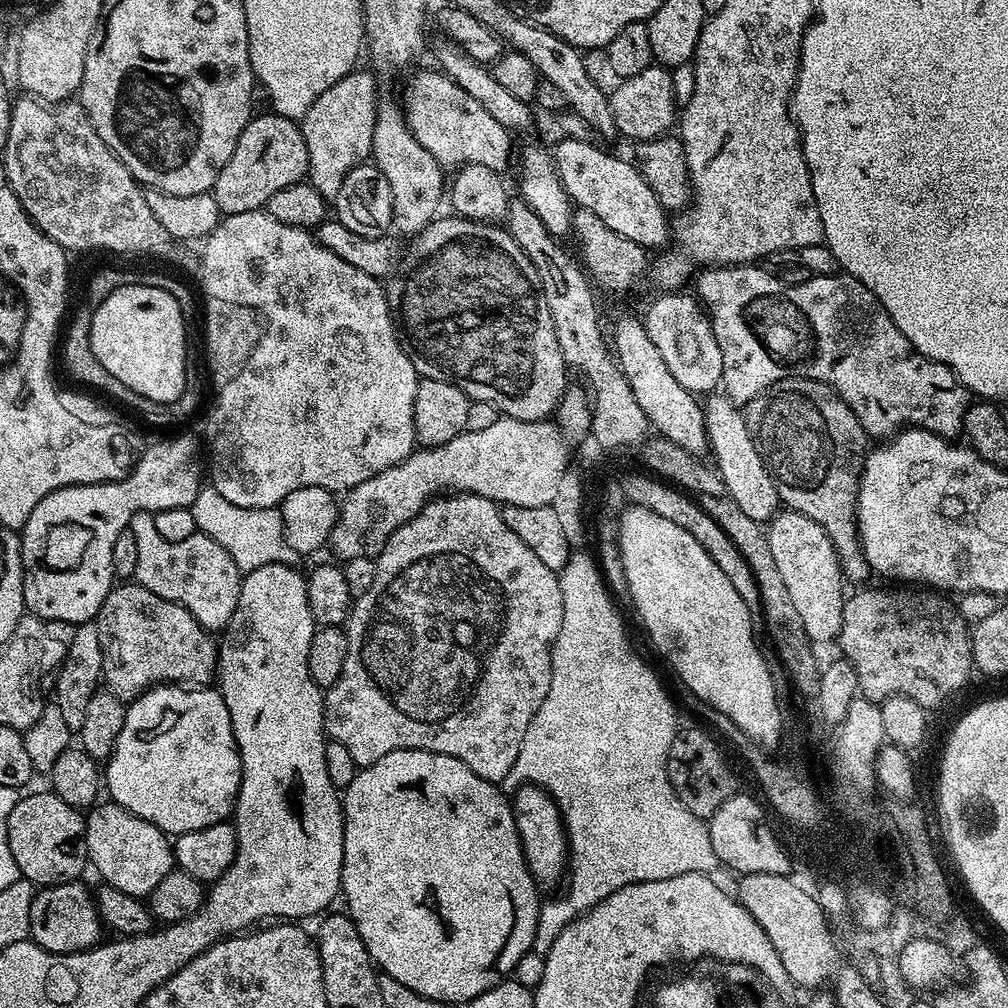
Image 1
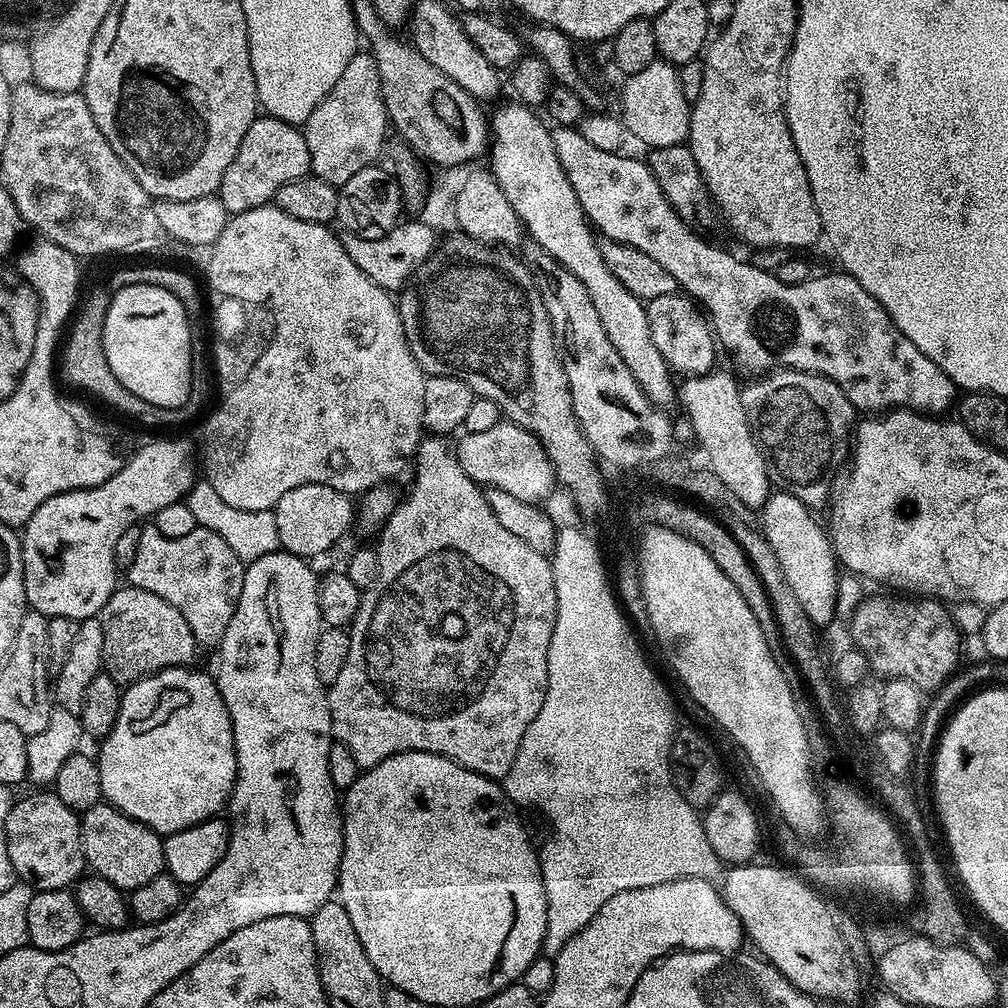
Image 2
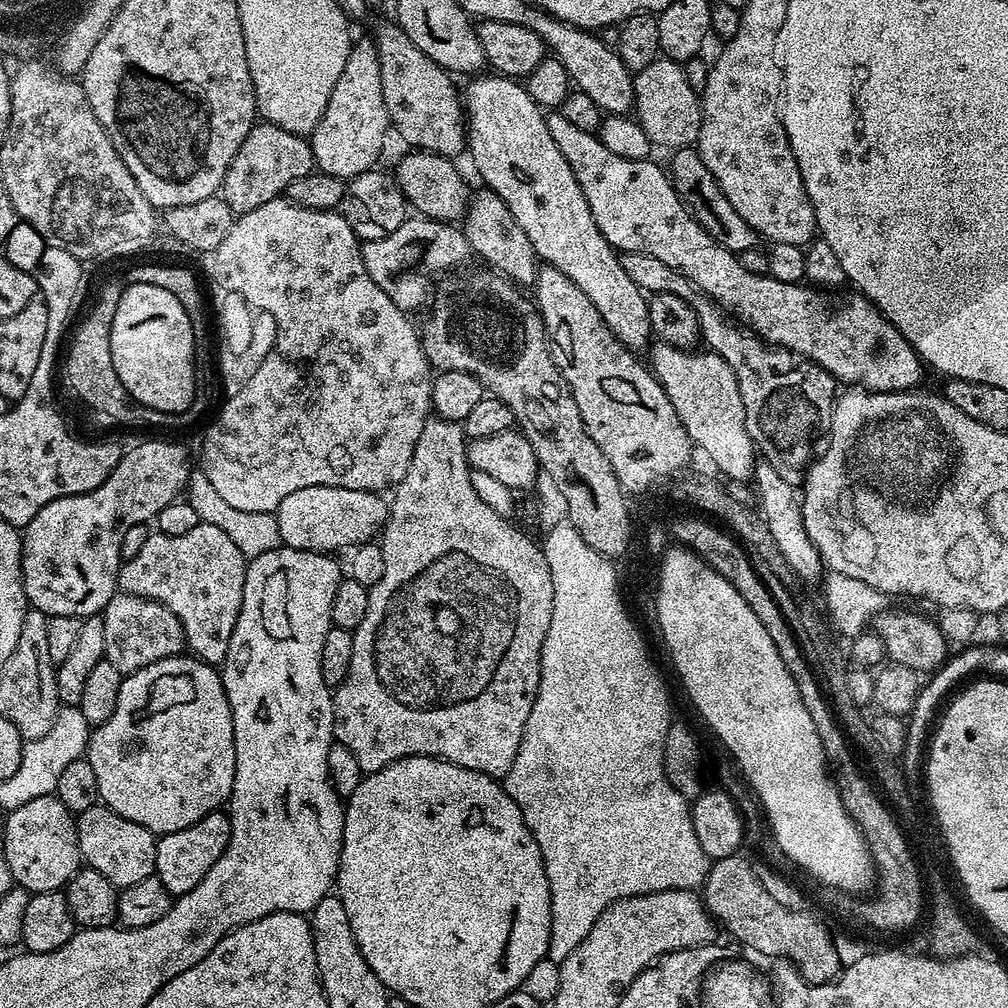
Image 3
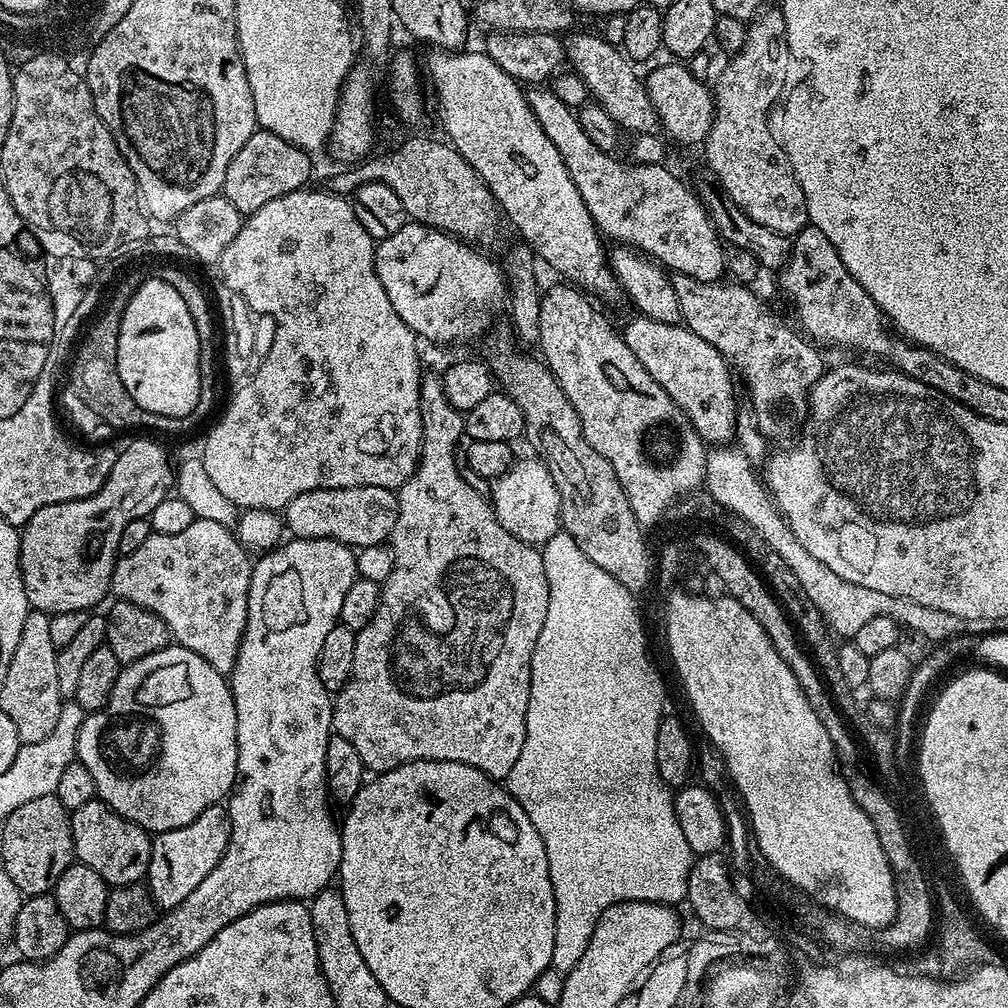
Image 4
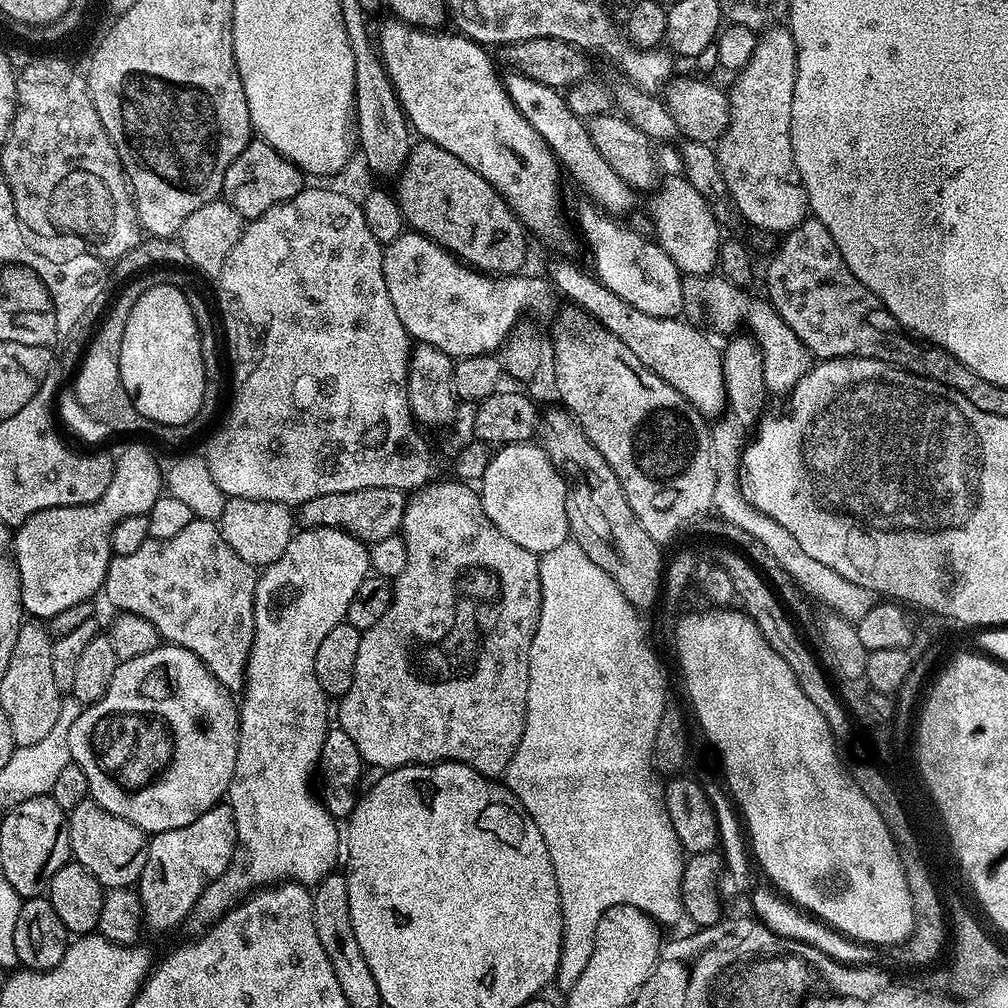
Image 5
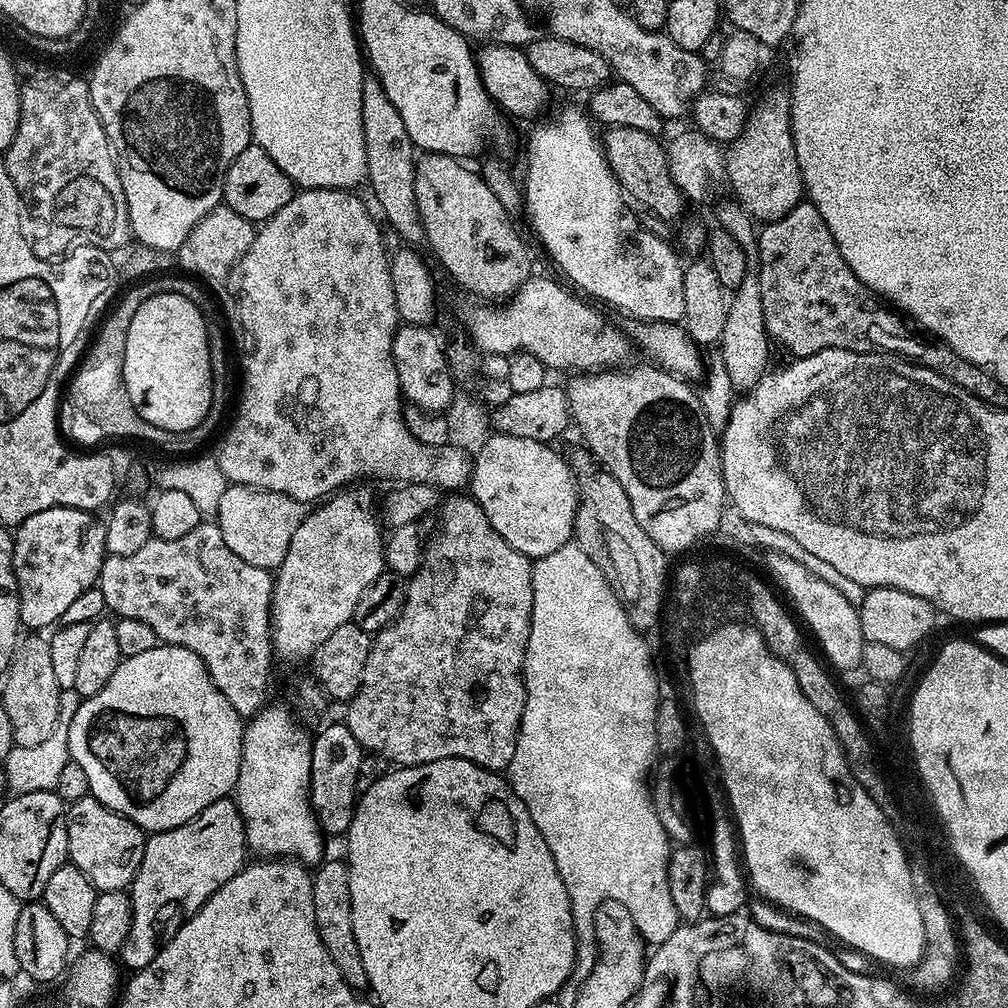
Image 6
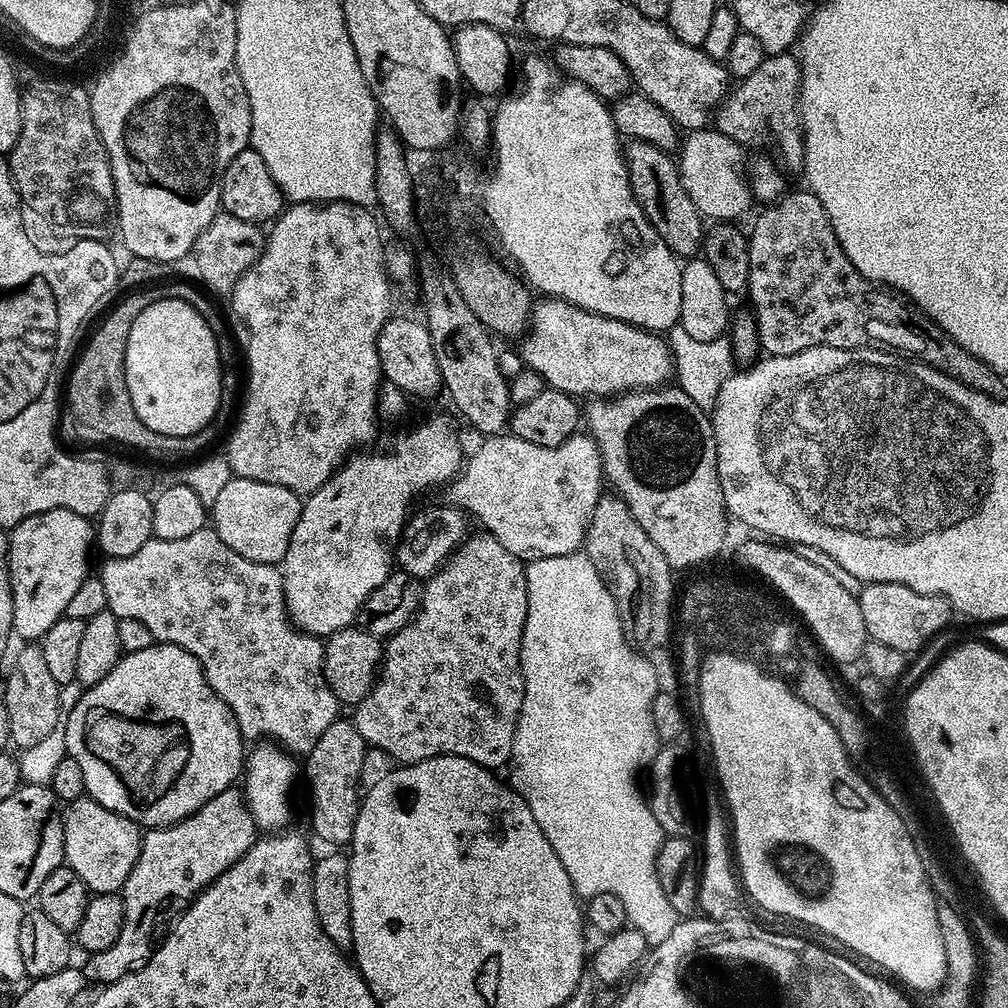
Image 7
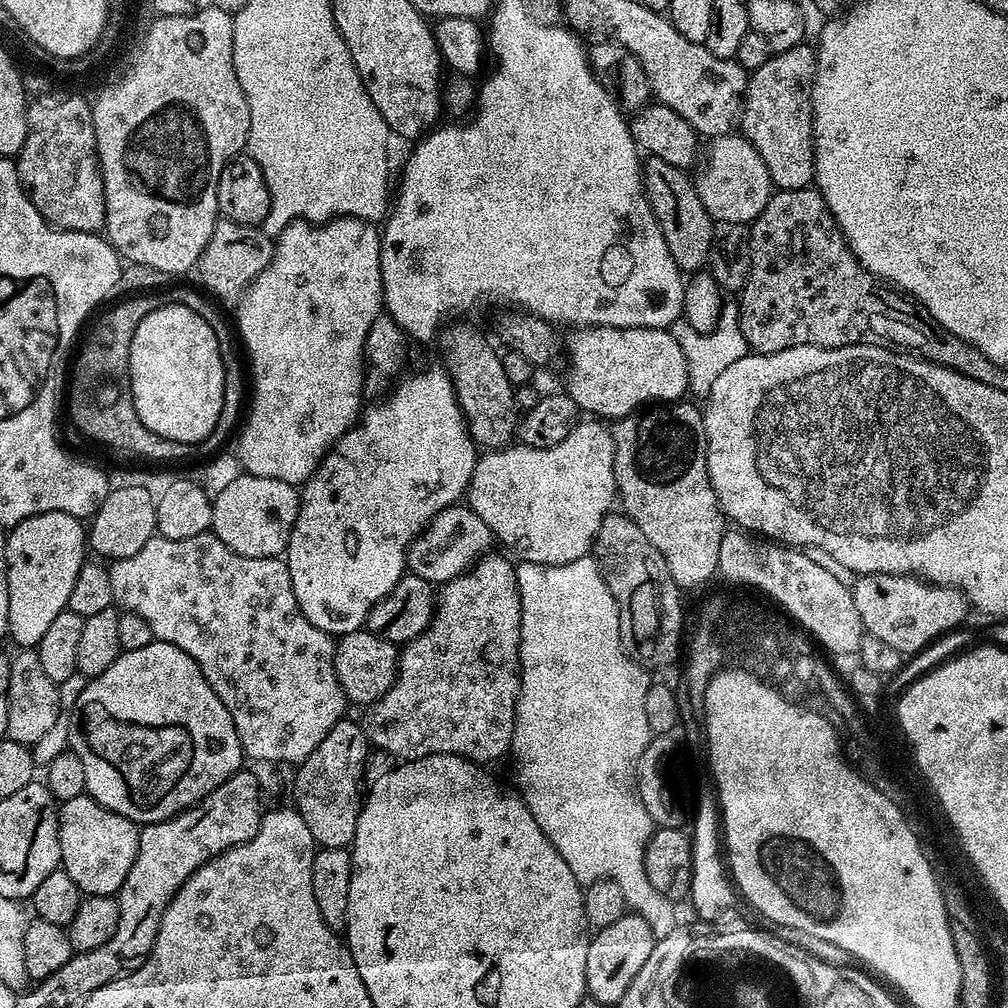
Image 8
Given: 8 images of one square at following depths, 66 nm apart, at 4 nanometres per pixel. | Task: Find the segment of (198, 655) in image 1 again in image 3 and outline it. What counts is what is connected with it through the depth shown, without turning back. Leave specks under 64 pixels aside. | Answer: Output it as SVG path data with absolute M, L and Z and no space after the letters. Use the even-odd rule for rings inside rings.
M117 591L104 608L106 650L104 659L114 658L122 674L137 672L162 658L181 655L185 651L184 631L174 614L157 600L147 600L129 592Z

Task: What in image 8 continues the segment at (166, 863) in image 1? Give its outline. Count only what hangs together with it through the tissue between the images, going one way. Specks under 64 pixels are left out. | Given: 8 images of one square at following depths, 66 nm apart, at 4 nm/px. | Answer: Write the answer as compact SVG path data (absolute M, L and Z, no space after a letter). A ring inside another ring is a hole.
M82 795L59 805L60 863L84 896L116 896L138 854L140 828L130 818L112 812L94 797Z

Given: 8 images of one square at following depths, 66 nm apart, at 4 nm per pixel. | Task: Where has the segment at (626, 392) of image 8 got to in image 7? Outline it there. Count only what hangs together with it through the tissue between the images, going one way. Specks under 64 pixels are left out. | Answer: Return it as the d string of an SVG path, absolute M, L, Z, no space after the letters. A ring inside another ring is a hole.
M544 298L541 301L532 309L530 331L519 341L518 351L525 365L541 374L547 387L557 388L559 392L577 398L615 398L625 392L658 388L673 379L674 359L663 335L582 310L565 300Z

